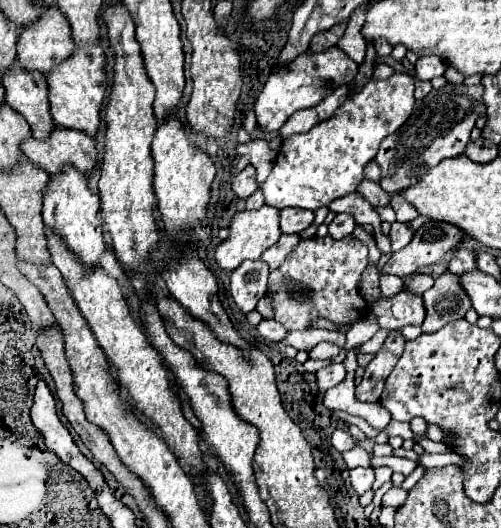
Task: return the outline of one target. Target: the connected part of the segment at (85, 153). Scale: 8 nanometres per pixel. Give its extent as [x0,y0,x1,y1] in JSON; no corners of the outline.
[22,127,98,177]

